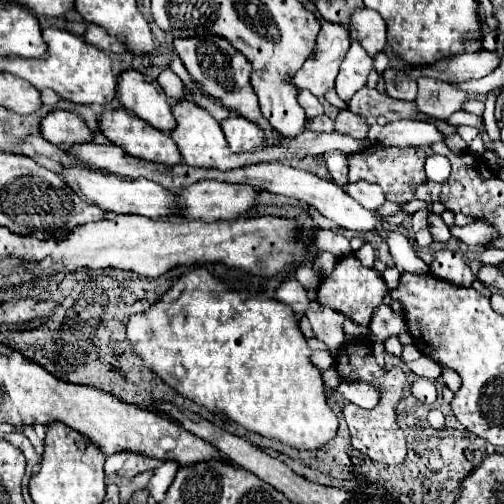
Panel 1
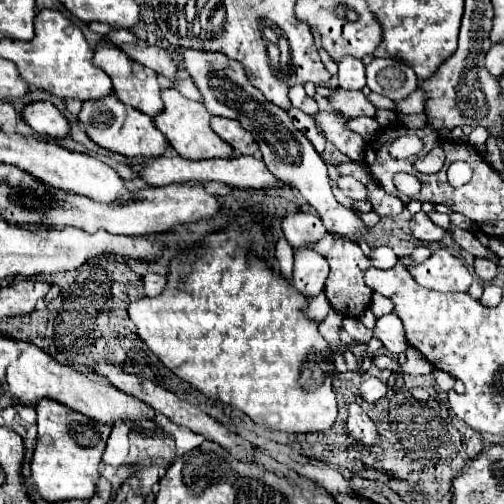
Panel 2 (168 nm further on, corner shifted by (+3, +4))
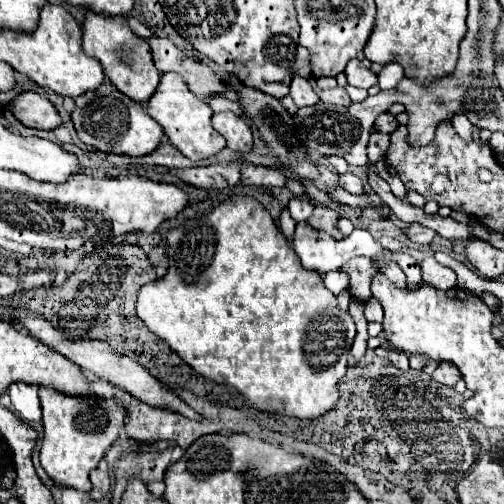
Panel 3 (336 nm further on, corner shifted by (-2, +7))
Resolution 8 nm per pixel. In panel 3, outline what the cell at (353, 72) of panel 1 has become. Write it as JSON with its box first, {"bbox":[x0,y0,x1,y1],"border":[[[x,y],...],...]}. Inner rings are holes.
{"bbox":[345,58,377,90],"border":[[[355,58],[355,60],[351,60],[351,62],[347,64],[345,76],[347,76],[347,82],[349,82],[351,86],[357,86],[357,88],[369,90],[371,86],[377,84],[377,76],[375,76],[359,58]]]}

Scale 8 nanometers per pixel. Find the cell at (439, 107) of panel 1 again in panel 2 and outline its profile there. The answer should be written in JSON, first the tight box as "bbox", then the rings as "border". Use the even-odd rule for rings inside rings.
{"bbox":[396,87,426,113],"border":[[[418,87],[414,93],[410,93],[406,99],[402,99],[396,105],[396,109],[402,113],[422,113],[426,109],[426,91],[422,91]]]}

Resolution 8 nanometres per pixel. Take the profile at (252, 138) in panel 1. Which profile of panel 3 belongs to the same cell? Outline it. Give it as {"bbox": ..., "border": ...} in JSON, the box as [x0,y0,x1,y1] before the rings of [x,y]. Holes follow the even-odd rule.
{"bbox":[213,112,253,152],"border":[[[233,112],[213,114],[213,128],[227,140],[227,148],[235,152],[253,150],[253,134],[247,120],[235,116]]]}

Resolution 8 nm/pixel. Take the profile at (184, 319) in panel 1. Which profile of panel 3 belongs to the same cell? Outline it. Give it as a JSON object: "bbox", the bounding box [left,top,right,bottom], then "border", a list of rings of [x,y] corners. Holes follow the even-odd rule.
{"bbox":[137,196,355,420],"border":[[[231,196],[227,202],[219,204],[209,214],[205,214],[201,218],[187,220],[179,228],[169,230],[165,234],[165,238],[167,238],[167,246],[169,246],[167,248],[169,270],[163,278],[145,284],[139,292],[139,298],[137,298],[137,316],[145,322],[145,326],[151,332],[155,332],[161,340],[165,340],[203,378],[211,378],[213,382],[229,384],[229,386],[237,388],[259,410],[287,414],[287,416],[295,416],[299,420],[307,420],[307,418],[321,416],[321,414],[329,412],[331,408],[335,408],[337,398],[339,398],[337,382],[347,372],[347,356],[349,356],[349,350],[351,350],[351,344],[353,344],[353,338],[355,338],[355,322],[353,322],[349,312],[341,312],[337,308],[337,296],[325,288],[323,276],[319,276],[319,272],[311,272],[311,270],[301,266],[299,256],[295,256],[295,250],[289,246],[283,232],[279,232],[275,220],[263,208],[263,204],[257,202],[253,196]]]}

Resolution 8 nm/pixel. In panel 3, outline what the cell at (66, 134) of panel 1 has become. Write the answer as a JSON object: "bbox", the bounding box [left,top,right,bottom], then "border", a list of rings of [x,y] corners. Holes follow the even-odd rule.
{"bbox":[9,92,61,130],"border":[[[37,92],[17,94],[15,100],[9,104],[9,110],[27,128],[53,130],[61,124],[61,118],[59,118],[55,106]]]}

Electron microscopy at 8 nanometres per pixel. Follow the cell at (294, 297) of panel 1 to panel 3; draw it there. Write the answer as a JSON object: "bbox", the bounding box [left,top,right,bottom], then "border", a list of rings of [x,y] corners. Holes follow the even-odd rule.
{"bbox":[279,208,295,242],"border":[[[283,208],[283,212],[281,212],[279,226],[281,226],[281,232],[287,236],[287,240],[291,242],[293,240],[293,230],[295,230],[295,220],[291,218],[291,214],[289,214],[287,208]]]}

